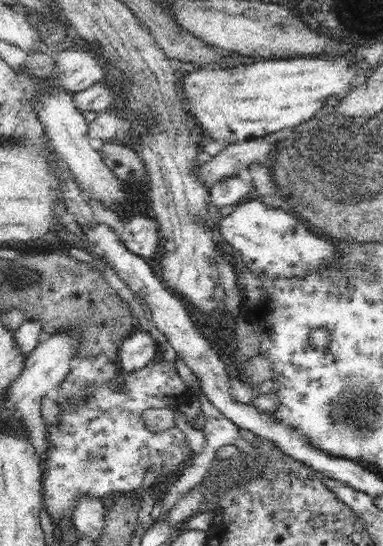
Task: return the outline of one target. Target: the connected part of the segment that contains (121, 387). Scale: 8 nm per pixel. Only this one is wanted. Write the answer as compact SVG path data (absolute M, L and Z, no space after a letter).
M154 363L138 372L121 372L115 383L102 386L96 392L92 392L88 400L75 411L62 412L61 431L51 428L53 449L49 452L45 476L45 490L48 490L47 510L55 527L60 519L72 517L75 499L81 490L82 493L94 497L109 494L113 490L138 493L144 474L151 465L157 467L161 478L179 474L193 454L185 435L177 427L157 435L152 434L143 423L142 413L147 407L177 408L179 404L188 402L190 396L177 370L169 368L166 364Z

